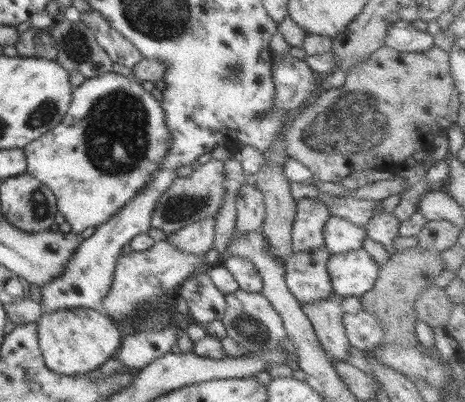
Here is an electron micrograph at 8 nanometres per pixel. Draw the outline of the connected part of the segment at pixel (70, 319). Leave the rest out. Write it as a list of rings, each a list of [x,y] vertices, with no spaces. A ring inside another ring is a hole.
[[[90,308],[55,309],[48,313],[42,311],[36,324],[45,364],[58,375],[85,375],[114,358],[121,346],[121,332],[114,320],[104,312]]]

